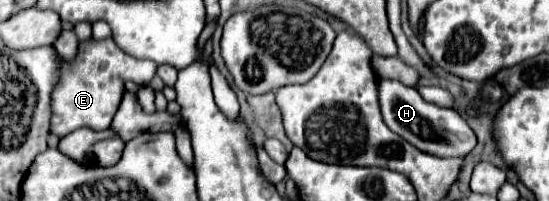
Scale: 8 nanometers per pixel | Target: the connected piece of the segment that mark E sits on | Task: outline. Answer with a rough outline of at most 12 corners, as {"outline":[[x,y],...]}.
{"outline":[[111,38],[59,60],[49,132],[107,130],[125,82],[147,84],[151,60]]}

